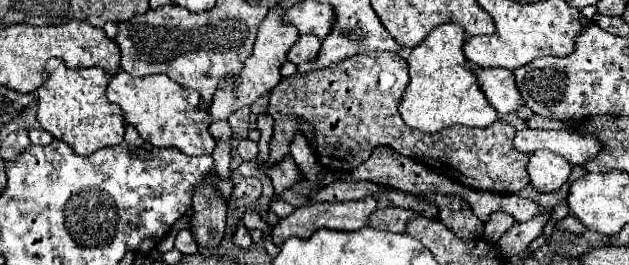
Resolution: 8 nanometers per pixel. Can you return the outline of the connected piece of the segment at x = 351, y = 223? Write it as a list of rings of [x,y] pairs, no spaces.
[[[364,197],[358,201],[344,201],[344,203],[314,203],[314,205],[306,205],[300,207],[296,211],[292,211],[288,217],[280,219],[274,227],[272,227],[272,241],[274,245],[282,245],[288,237],[310,237],[316,229],[336,229],[336,231],[358,231],[362,227],[366,227],[370,223],[370,215],[376,211],[376,199],[374,197]]]

